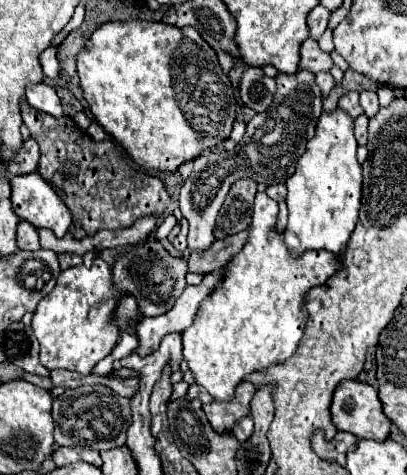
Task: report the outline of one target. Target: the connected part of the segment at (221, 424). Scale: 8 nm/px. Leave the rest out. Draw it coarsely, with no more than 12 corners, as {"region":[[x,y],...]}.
{"region":[[252,382],[236,388],[228,404],[204,404],[208,422],[218,434],[230,432],[236,420],[250,414],[256,392]]}

